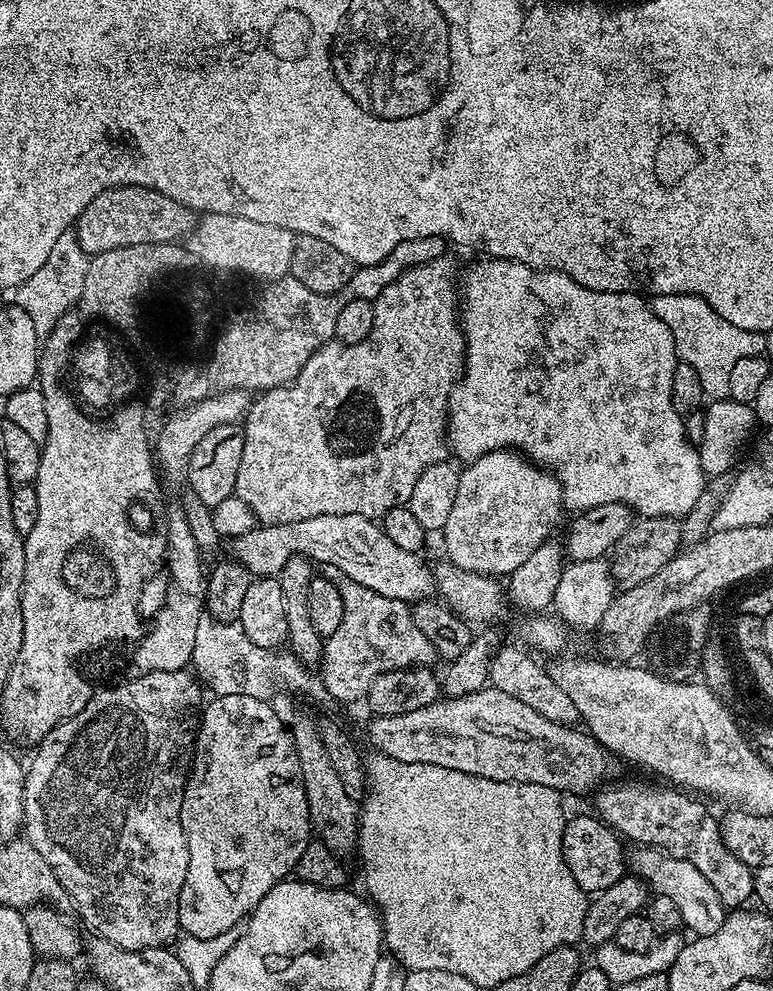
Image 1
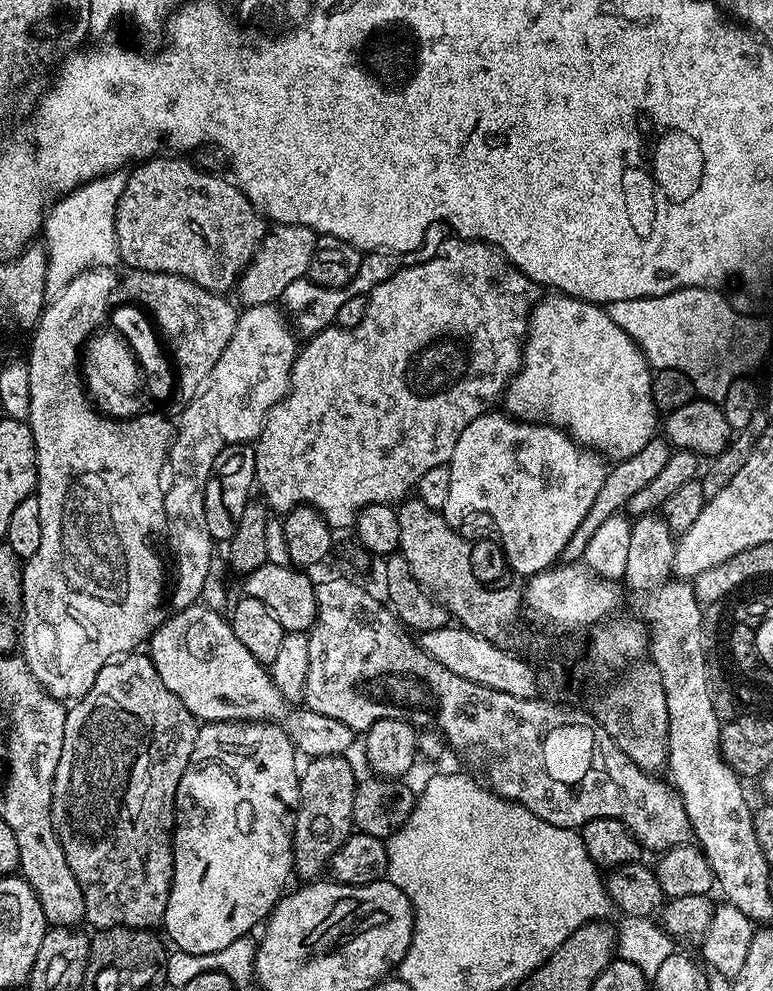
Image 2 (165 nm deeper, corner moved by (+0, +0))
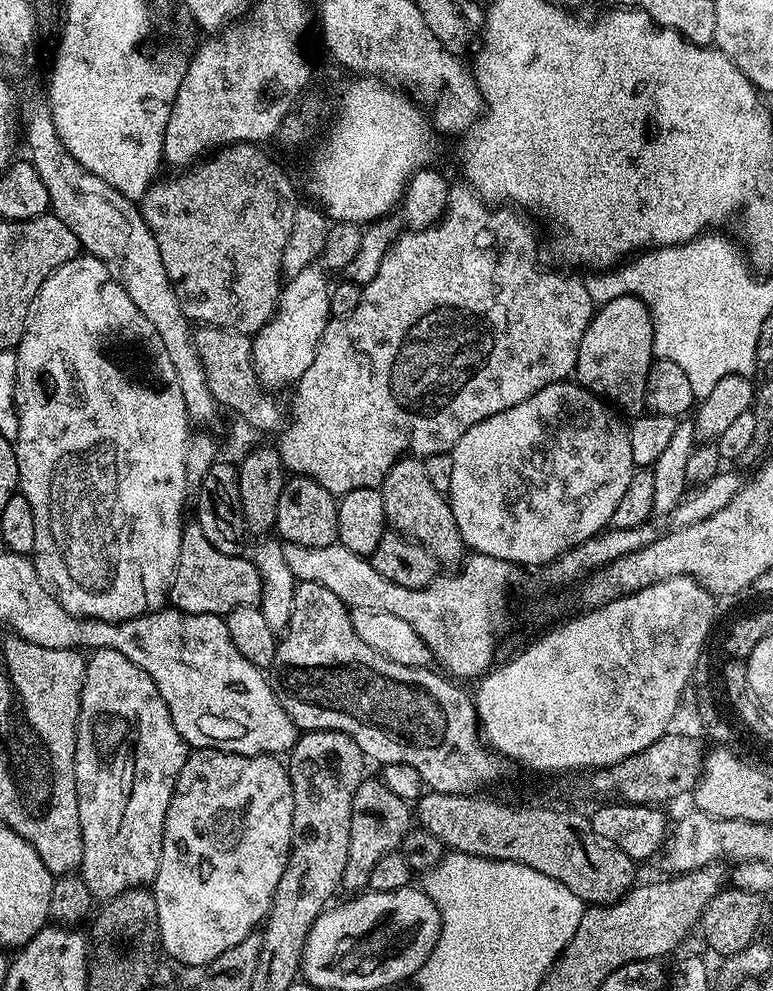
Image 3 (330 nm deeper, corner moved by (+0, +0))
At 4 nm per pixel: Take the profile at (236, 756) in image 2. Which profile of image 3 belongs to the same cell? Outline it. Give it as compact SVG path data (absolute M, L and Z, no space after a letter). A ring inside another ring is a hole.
M197 748L176 776L176 789L166 810L162 858L154 881L160 927L159 947L180 964L199 969L230 946L257 931L271 909L275 887L286 870L291 850L294 794L288 769L275 755L243 756L217 748Z

